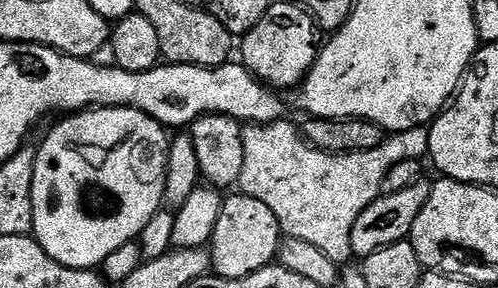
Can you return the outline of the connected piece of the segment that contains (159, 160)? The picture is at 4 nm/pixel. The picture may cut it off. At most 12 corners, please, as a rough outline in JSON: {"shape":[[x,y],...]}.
{"shape":[[70,114],[37,148],[32,236],[100,268],[162,210],[166,128]]}

